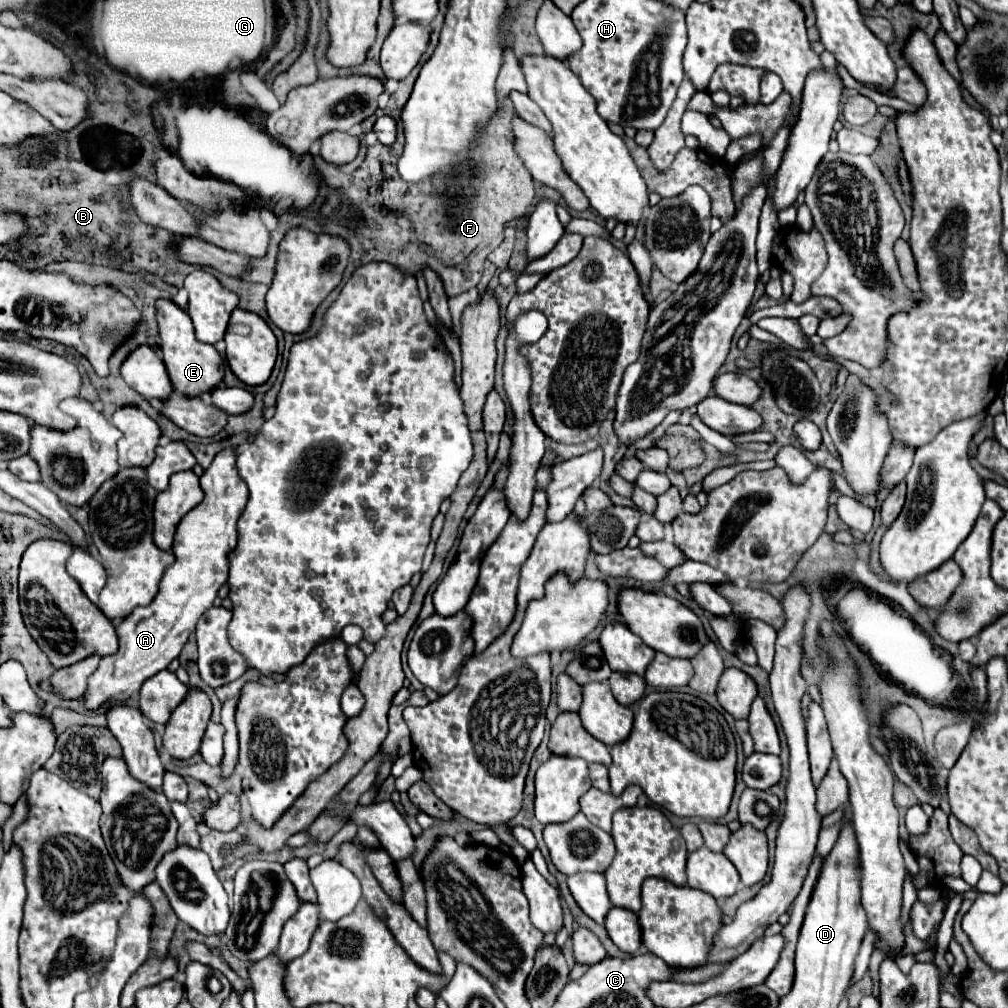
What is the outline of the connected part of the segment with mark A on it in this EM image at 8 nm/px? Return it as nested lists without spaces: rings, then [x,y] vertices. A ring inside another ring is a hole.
[[[233,449],[221,451],[213,459],[211,467],[201,477],[201,489],[205,499],[177,525],[171,549],[175,563],[163,573],[157,597],[149,607],[137,607],[129,617],[115,625],[115,633],[119,637],[119,651],[115,655],[107,655],[103,659],[91,655],[83,663],[63,667],[49,677],[61,699],[79,699],[83,695],[87,711],[97,711],[105,703],[123,703],[139,693],[145,679],[165,669],[181,653],[189,635],[195,631],[199,617],[213,605],[217,591],[227,581],[227,557],[237,545],[237,519],[245,507],[247,491],[245,483],[241,483],[241,477],[237,475]]]

